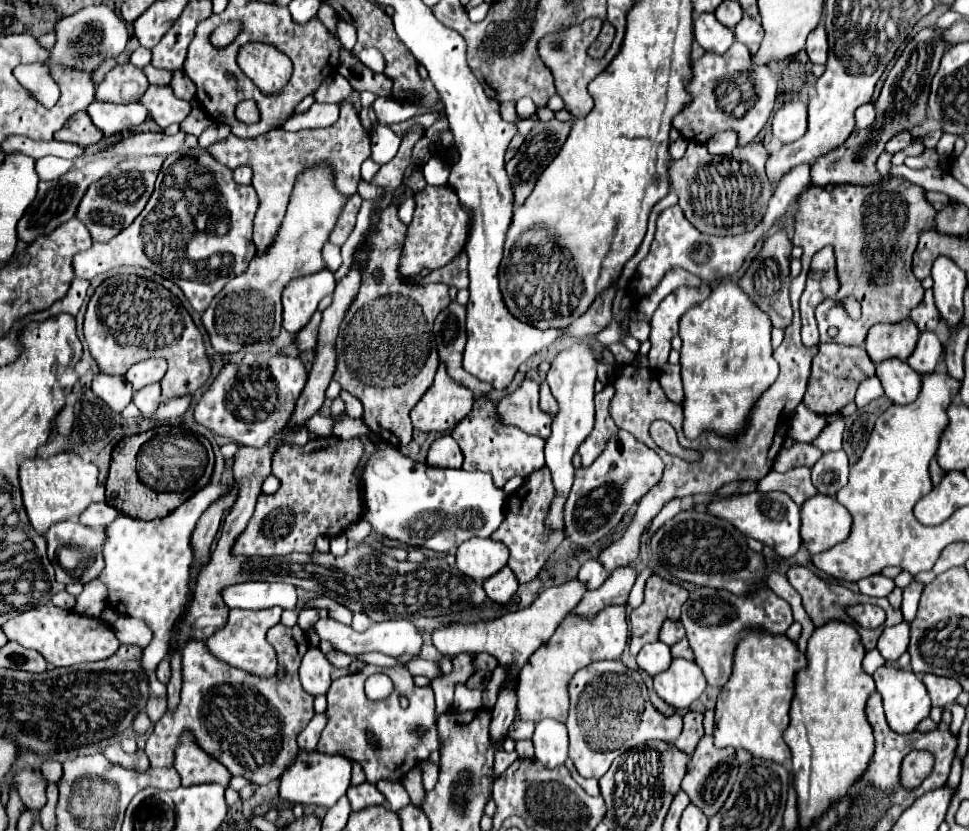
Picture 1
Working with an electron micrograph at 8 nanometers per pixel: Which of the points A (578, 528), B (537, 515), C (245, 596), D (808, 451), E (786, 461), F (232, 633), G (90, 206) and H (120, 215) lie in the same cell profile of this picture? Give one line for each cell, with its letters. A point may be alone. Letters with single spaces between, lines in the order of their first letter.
A
B
C
D E
F
G H

